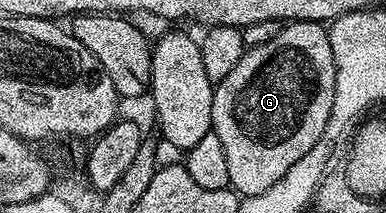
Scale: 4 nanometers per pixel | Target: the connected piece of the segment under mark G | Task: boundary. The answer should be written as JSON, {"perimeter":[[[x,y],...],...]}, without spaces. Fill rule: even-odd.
{"perimeter":[[[289,21],[278,35],[267,41],[267,45],[248,48],[239,65],[235,65],[235,69],[213,89],[212,131],[223,141],[223,153],[227,153],[229,187],[242,197],[271,189],[271,185],[275,185],[275,181],[279,181],[279,177],[323,137],[334,101],[335,57],[331,53],[329,32],[322,24]]]}

